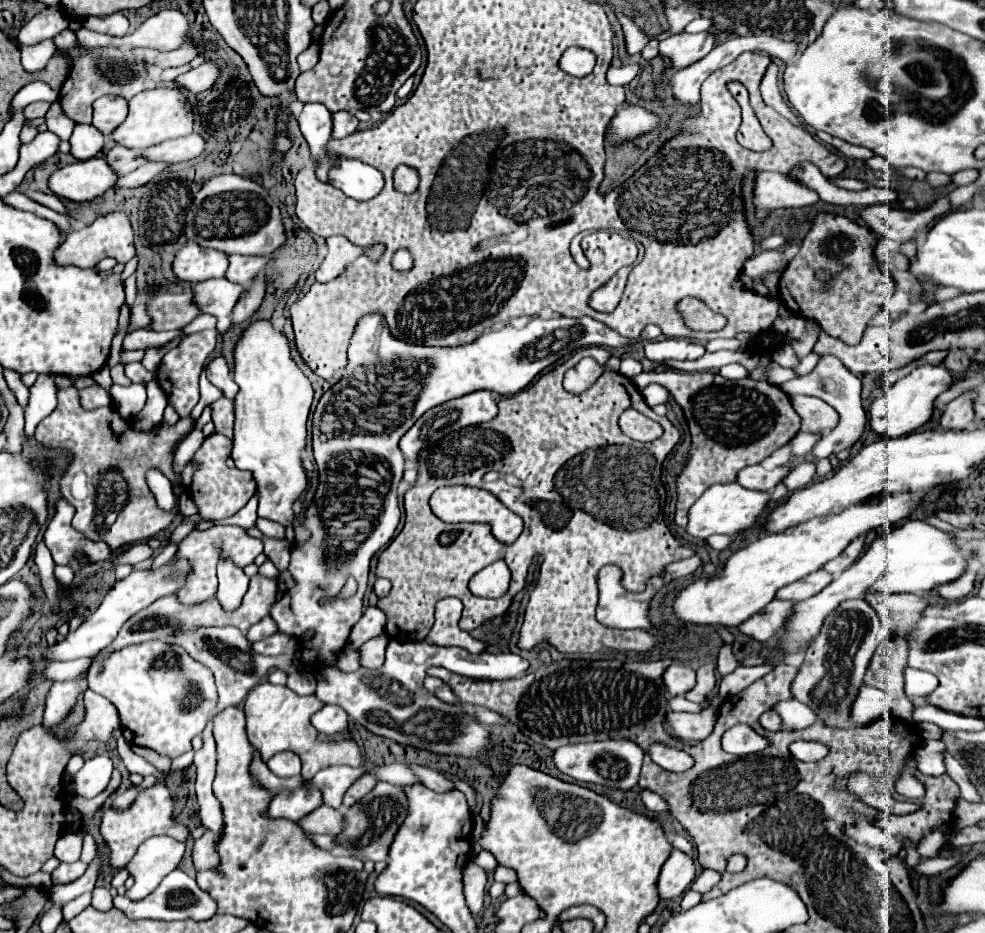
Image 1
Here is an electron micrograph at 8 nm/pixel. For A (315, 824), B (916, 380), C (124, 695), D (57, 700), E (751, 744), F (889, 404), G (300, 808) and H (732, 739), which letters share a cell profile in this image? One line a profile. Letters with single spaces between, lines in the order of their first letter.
A
B F
C
D
E H
G

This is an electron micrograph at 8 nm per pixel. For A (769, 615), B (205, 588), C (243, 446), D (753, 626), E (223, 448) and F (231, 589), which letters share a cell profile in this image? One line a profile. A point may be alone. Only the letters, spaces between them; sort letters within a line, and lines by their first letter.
A D
B
C
E
F

